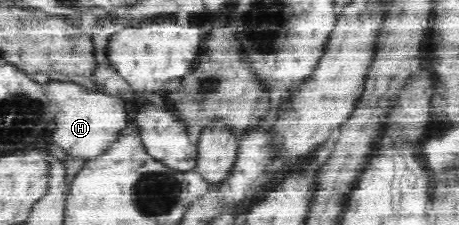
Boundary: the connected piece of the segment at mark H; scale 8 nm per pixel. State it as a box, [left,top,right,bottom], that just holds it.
[47,81,129,161]

